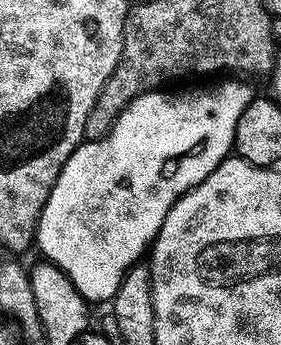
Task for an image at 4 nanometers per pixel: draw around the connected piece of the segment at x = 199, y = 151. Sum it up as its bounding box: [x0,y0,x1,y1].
[37,79,257,303]

